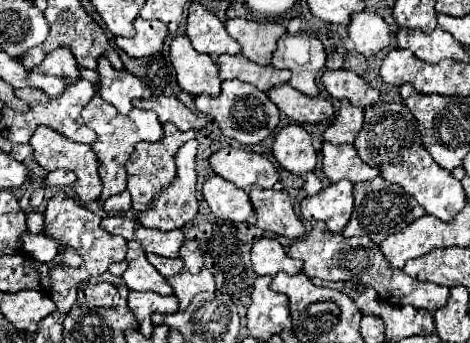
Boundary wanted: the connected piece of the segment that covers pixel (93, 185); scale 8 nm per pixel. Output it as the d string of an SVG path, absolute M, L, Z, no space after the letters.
M39 126L29 144L33 146L33 158L39 162L39 166L43 166L47 172L53 172L57 168L63 168L63 170L73 170L75 176L77 176L77 182L73 184L73 190L77 194L77 198L85 204L89 202L95 202L99 200L101 196L101 178L99 178L99 172L97 172L97 160L95 160L95 154L91 150L89 144L79 144L79 142L73 142L73 140L67 140L63 138L59 132L51 130L51 128L43 128Z

